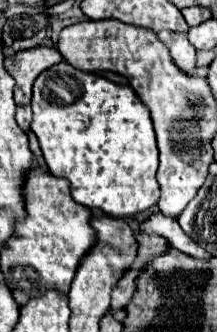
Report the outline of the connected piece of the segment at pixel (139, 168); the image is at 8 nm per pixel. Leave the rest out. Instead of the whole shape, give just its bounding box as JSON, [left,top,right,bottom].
[31,61,159,217]

